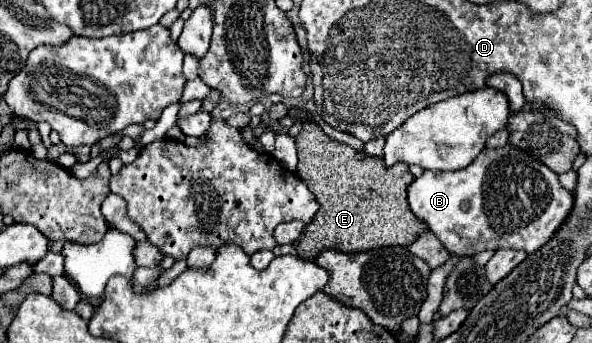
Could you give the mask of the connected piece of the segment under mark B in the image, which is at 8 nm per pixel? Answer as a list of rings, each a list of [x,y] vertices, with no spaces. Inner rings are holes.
[[[506,144],[502,148],[484,148],[464,170],[424,170],[424,174],[414,178],[414,182],[408,186],[408,202],[412,212],[428,224],[450,254],[474,256],[478,252],[498,248],[516,248],[532,254],[552,240],[554,232],[564,224],[566,216],[574,208],[574,194],[562,188],[558,174],[554,174],[548,166],[534,160],[514,144]]]

